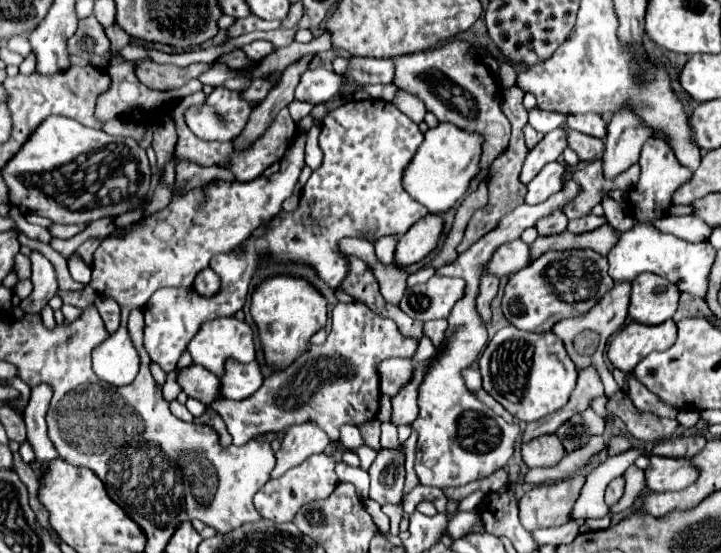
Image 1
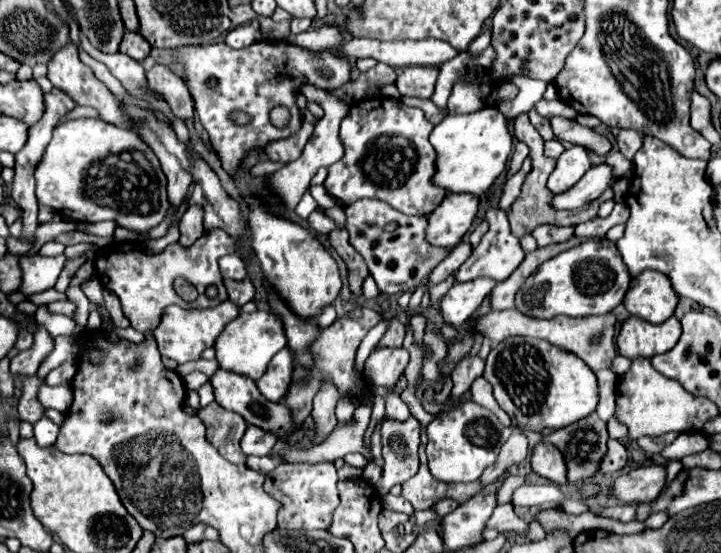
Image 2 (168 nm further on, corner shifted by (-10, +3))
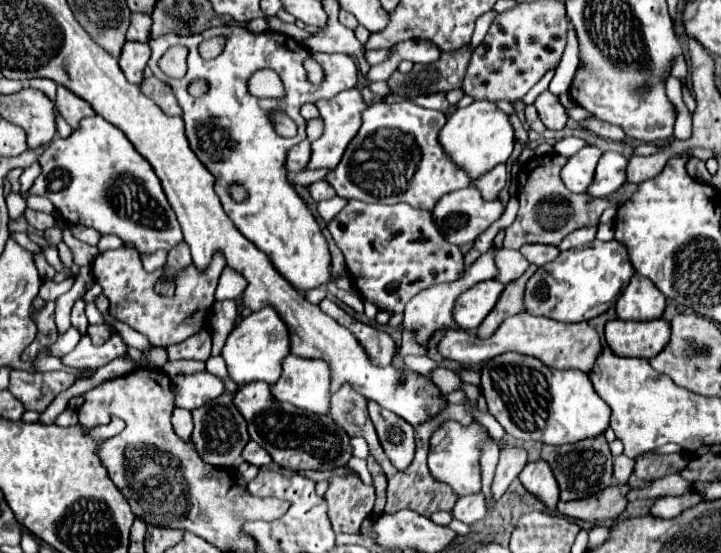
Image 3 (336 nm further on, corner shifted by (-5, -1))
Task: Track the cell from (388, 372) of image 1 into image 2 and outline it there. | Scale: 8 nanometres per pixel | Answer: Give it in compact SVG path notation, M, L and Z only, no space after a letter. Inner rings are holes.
M376 347L368 361L364 375L372 385L392 387L408 365L408 351L404 347Z

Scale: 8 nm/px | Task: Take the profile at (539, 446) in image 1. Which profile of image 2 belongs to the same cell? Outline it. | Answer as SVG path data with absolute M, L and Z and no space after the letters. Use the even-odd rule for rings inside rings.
M538 443L532 451L532 471L538 473L540 477L564 485L566 483L566 465L562 455L554 445L544 445Z

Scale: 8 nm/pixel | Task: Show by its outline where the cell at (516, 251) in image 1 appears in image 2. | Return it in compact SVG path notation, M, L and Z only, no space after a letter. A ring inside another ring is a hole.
M492 185L492 189L488 189L486 197L488 197L488 207L486 207L486 221L490 225L490 229L486 231L486 235L482 237L482 241L478 243L478 247L472 251L470 259L454 273L454 281L456 283L464 283L464 281L472 281L478 277L492 277L496 281L504 281L510 277L510 273L522 263L524 259L524 251L520 247L520 241L510 233L510 225L506 219L506 213L498 207L492 207L492 199L496 195L496 187Z

